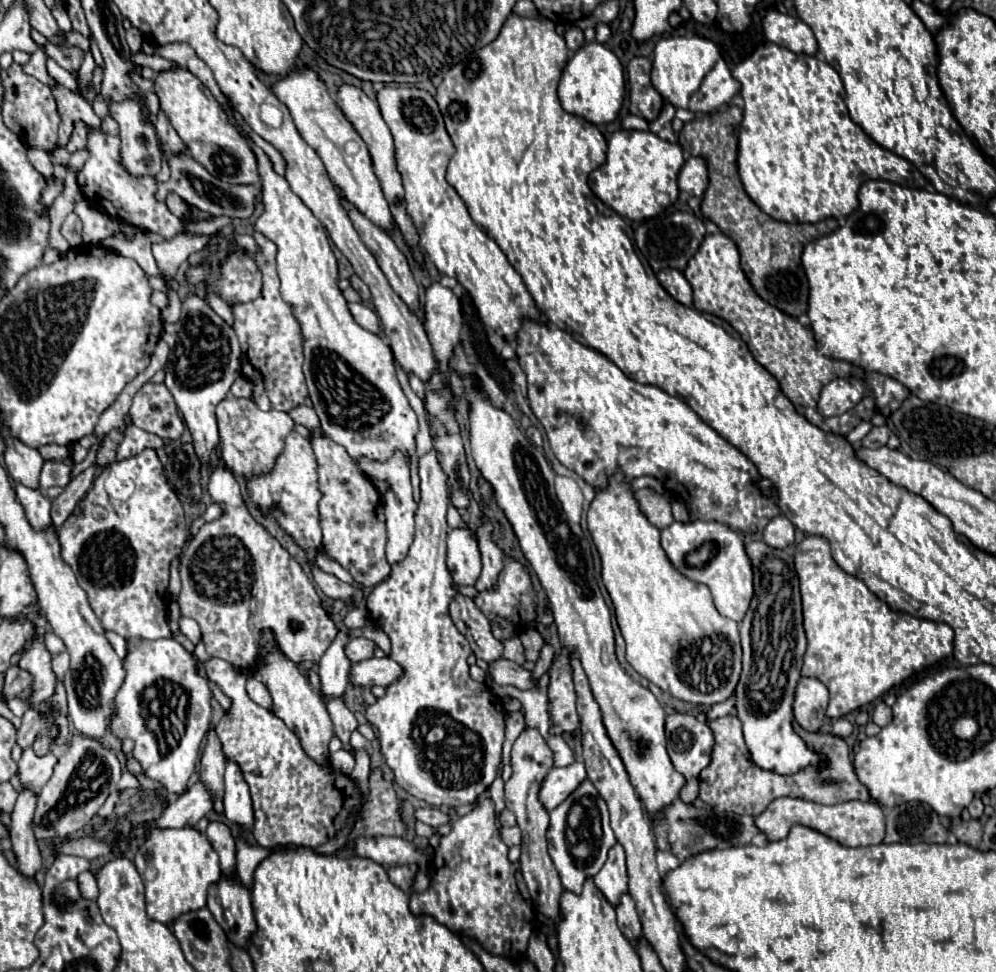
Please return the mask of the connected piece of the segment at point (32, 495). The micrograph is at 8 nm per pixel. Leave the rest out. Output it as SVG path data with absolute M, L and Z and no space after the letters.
M17 484L17 500L25 508L25 516L35 530L45 530L51 526L51 500L41 490L31 490Z

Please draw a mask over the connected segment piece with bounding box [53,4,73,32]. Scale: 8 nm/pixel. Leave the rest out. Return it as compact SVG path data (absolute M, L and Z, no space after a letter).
M55 4L55 8L53 8L53 16L55 16L55 20L57 20L57 24L61 26L63 32L71 32L71 30L73 30L71 20L69 20L69 16L67 16L67 12L65 12L65 8L63 8L61 4Z

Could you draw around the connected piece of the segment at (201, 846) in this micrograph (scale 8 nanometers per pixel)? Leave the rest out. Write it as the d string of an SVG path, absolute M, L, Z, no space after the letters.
M195 828L149 832L135 854L135 866L145 882L147 916L165 926L171 926L181 914L205 908L209 886L221 880L219 856L205 834Z

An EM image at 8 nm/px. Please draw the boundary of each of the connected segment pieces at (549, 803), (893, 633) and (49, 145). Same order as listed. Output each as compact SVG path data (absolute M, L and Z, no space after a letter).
M575 762L565 768L553 768L539 788L539 802L547 812L555 810L583 780L585 780L585 764Z
M805 536L795 548L795 570L801 584L803 598L803 626L807 632L807 652L803 662L803 676L821 680L829 694L829 718L841 718L893 688L895 684L909 678L913 672L919 672L941 658L953 652L953 630L943 624L943 642L939 638L939 626L933 620L921 620L905 612L891 610L883 600L879 600L859 578L847 574L833 560L829 542L823 536Z
M13 64L9 70L3 70L1 78L3 78L3 88L5 88L3 122L7 124L7 128L11 128L27 146L35 146L45 152L55 150L59 114L57 114L55 98L51 96L51 88L47 84L39 82L37 78L23 74L19 64Z

